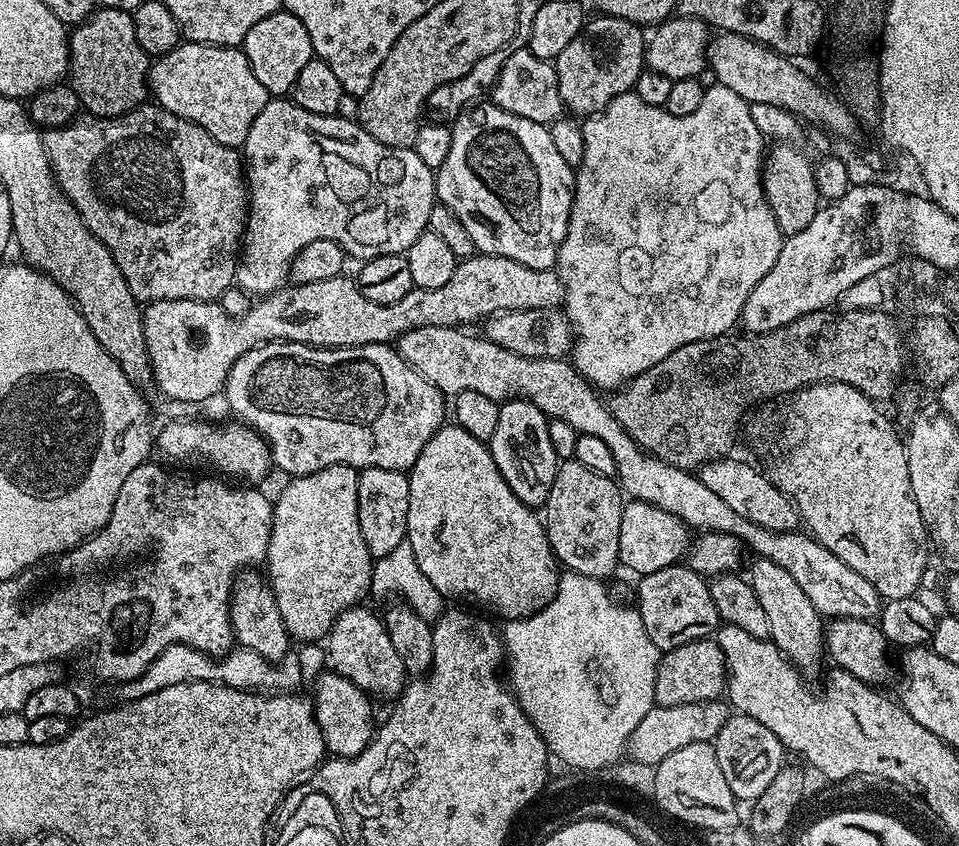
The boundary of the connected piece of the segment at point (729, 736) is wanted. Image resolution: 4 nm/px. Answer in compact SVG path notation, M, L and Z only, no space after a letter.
M729 715L726 726L718 730L714 747L718 754L718 766L722 766L722 775L740 802L755 802L762 790L770 786L774 774L778 774L778 770L786 764L784 744L778 742L778 738L774 738L774 734L770 734L770 730L762 726L762 722L754 722L754 718L749 716Z

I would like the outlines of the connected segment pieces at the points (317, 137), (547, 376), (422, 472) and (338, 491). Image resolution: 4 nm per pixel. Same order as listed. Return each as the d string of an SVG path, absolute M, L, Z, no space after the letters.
M288 98L269 99L267 106L254 118L254 126L250 126L250 134L246 134L242 145L242 159L246 165L246 183L248 185L248 222L244 230L244 239L242 241L242 251L238 257L236 265L235 283L239 285L242 291L247 292L252 298L263 298L276 291L278 281L276 281L276 272L280 272L289 267L292 259L301 252L310 242L319 240L333 240L338 242L349 257L352 256L356 262L373 260L386 254L404 254L423 232L428 231L430 222L430 210L438 203L436 198L436 178L434 170L418 158L414 151L400 151L382 142L378 142L371 134L361 128L357 121L347 121L344 118L335 116L319 116L310 114L310 110L302 110L302 106L292 103Z
M422 326L418 330L410 330L406 334L402 334L398 341L400 357L411 368L418 370L418 374L422 374L422 378L426 378L426 382L430 382L439 392L444 393L445 397L454 398L462 390L474 390L477 394L486 394L486 398L497 402L523 398L534 406L538 406L538 410L542 410L545 416L562 422L570 422L570 426L574 426L576 433L594 434L594 438L602 438L602 442L606 442L607 448L610 449L610 454L614 454L618 483L631 499L653 504L670 514L674 514L684 521L689 529L730 534L737 536L745 545L752 544L756 554L762 554L765 560L778 562L778 566L782 566L782 570L791 574L794 582L798 582L798 586L802 586L806 598L810 598L810 602L814 602L814 606L820 611L821 617L835 618L841 616L842 618L862 618L870 621L875 621L879 617L882 597L878 594L878 590L874 590L874 586L870 586L870 582L866 582L866 578L862 578L862 574L850 570L850 566L846 566L846 562L842 562L833 552L826 550L826 546L817 542L815 536L804 530L775 532L774 530L766 530L757 524L751 524L749 520L742 518L742 514L734 514L734 510L730 510L730 506L726 506L726 502L722 502L722 498L718 498L718 494L712 493L700 481L699 475L693 474L686 468L670 466L666 462L654 458L648 452L643 452L634 442L634 438L630 438L630 434L626 434L626 430L622 430L622 426L614 418L611 407L605 401L604 404L600 401L601 393L577 372L575 364L564 358L559 360L526 358L522 354L514 354L510 350L484 339L483 335L467 336L464 332L467 331L460 328L447 328L446 326Z
M455 422L449 423L437 430L434 438L430 438L430 442L426 442L422 454L418 454L414 466L408 472L408 481L410 482L410 514L406 514L406 526L408 527L406 543L414 550L418 570L422 570L422 574L426 574L426 578L430 578L430 586L434 586L434 590L438 590L440 596L452 602L463 602L465 605L477 604L480 608L489 608L490 611L504 616L505 621L525 620L527 616L540 612L551 602L558 590L562 572L558 567L556 556L552 553L541 517L533 509L527 508L518 498L518 494L514 494L514 490L510 490L510 486L506 486L506 478L502 478L498 466L494 466L492 451L489 450L485 441L466 434L466 430L459 428Z
M335 464L334 466L326 466L322 470L318 470L314 474L306 474L305 476L291 477L287 482L288 485L280 492L280 497L275 497L274 507L272 510L272 534L270 538L270 546L268 547L268 559L266 561L266 580L270 585L272 594L277 600L278 610L281 611L282 622L288 631L291 639L298 640L320 640L323 641L328 633L332 631L334 622L342 613L351 608L357 607L361 603L360 600L365 595L369 595L372 586L372 565L374 557L370 554L370 550L366 546L366 538L362 538L362 526L358 522L358 478L360 472L355 468L351 468L349 464Z

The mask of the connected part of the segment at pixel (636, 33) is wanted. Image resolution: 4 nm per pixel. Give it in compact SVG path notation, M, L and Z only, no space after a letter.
M600 14L597 17L597 20L589 19L585 23L578 38L574 38L554 62L562 102L576 118L594 116L623 92L633 91L646 68L645 29L620 16Z

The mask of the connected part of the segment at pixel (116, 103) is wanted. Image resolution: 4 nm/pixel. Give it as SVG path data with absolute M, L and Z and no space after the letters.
M97 7L92 15L71 29L68 41L70 57L70 83L80 99L81 109L93 116L121 116L140 107L150 96L148 74L150 57L138 46L138 34L134 34L132 12L123 8Z

